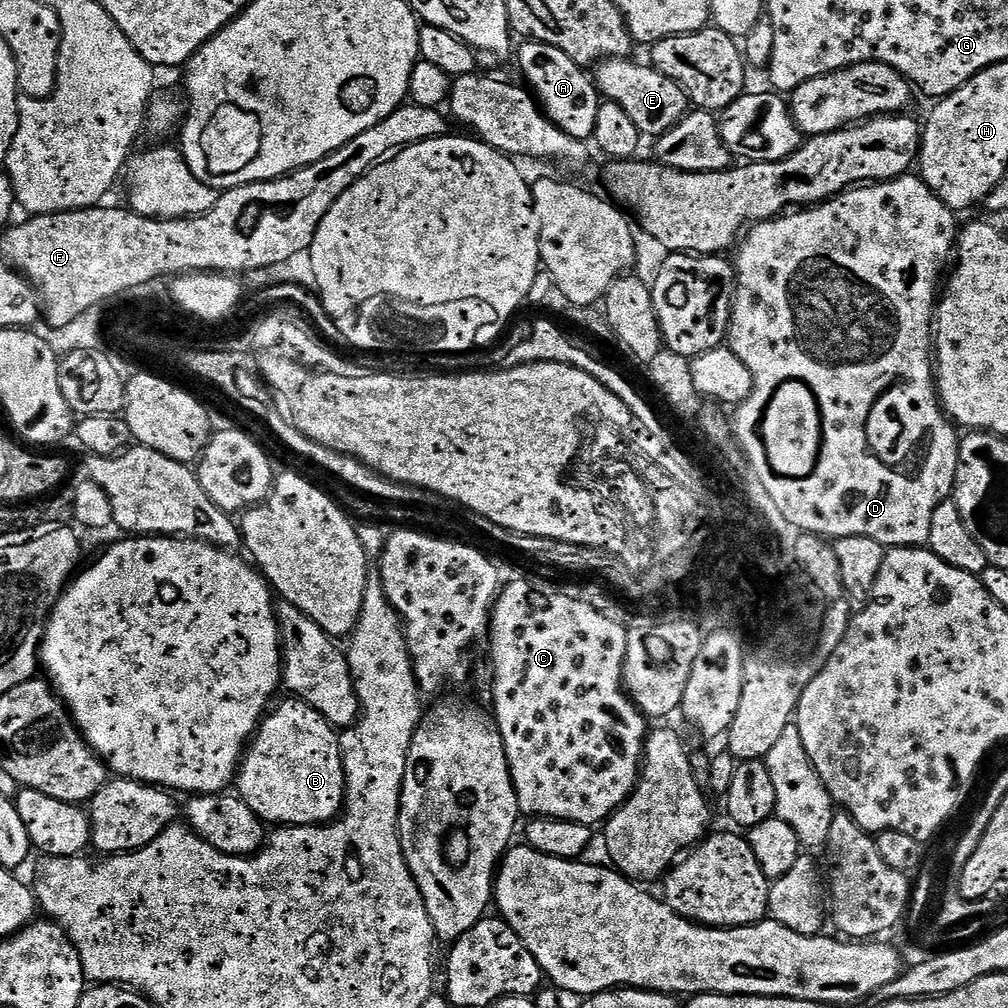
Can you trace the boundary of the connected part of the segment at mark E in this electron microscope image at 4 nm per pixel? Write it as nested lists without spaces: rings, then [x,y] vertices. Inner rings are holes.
[[[630,58],[603,61],[595,69],[595,85],[605,101],[612,101],[630,116],[641,137],[662,137],[689,114],[688,95],[684,93],[682,86],[678,86],[678,82],[666,78],[647,63],[644,65],[633,62]]]

